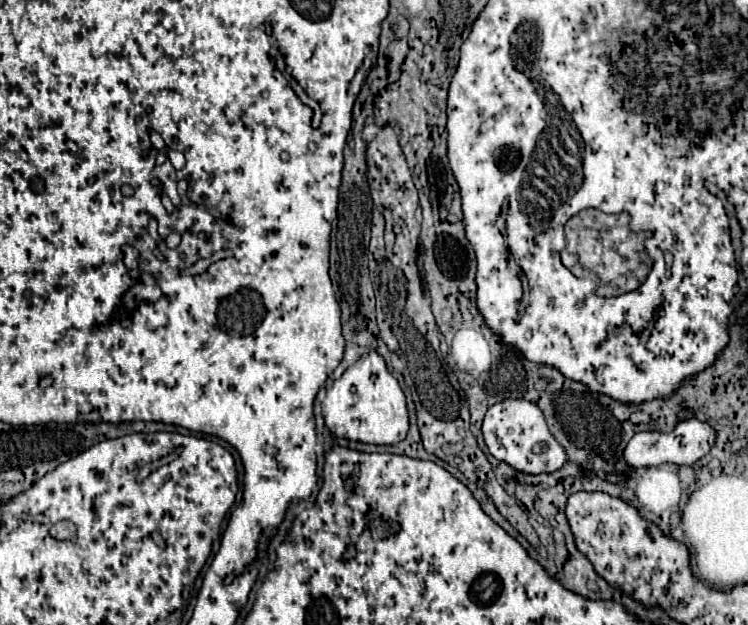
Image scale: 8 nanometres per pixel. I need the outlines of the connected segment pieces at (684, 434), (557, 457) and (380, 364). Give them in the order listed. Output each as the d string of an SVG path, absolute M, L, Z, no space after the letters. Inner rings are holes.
M681 407L677 417L681 423L671 433L637 433L623 451L625 465L631 469L639 469L639 467L653 467L653 465L661 465L661 463L669 461L669 463L691 467L703 455L707 455L715 443L715 431L707 423L693 419L691 407ZM687 419L693 419L693 421L687 421Z
M507 397L487 409L483 419L483 439L493 457L523 473L555 473L567 463L567 451L549 433L541 409L523 397Z
M377 351L361 355L327 391L321 405L325 425L349 441L373 443L373 445L393 445L405 439L409 431L409 415L405 395L399 381L389 373L385 359Z

